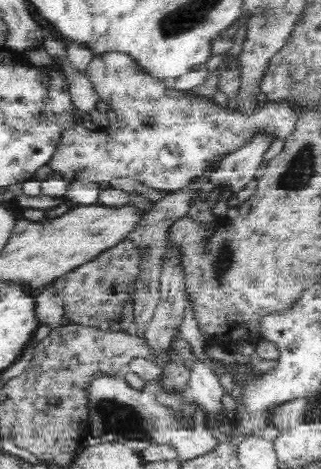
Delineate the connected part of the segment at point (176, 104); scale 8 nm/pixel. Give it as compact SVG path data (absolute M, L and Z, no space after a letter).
M111 51L111 53L97 55L87 66L83 73L91 82L93 91L96 91L98 98L111 105L119 119L119 127L115 133L115 140L108 138L106 128L88 128L79 121L74 126L63 129L61 139L55 147L55 153L51 157L48 166L52 172L60 173L67 183L87 181L99 185L103 181L110 182L111 179L127 177L135 181L141 181L145 186L166 193L174 192L176 189L193 183L196 179L203 177L207 161L215 157L223 157L223 154L231 153L251 139L254 133L268 131L276 135L276 139L285 140L293 134L297 121L303 115L301 103L293 102L293 99L285 98L276 101L265 101L259 105L255 115L241 115L238 110L229 110L227 107L209 99L190 99L188 93L177 91L170 87L170 84L145 75L134 61L123 53Z

